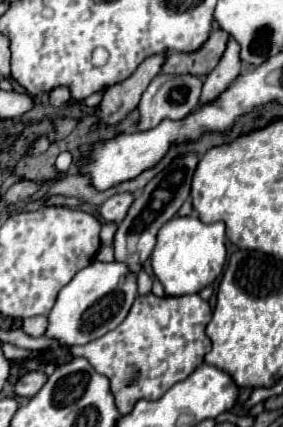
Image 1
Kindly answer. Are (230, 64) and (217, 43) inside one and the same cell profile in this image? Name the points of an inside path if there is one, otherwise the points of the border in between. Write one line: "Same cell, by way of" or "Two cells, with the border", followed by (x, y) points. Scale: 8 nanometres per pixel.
Two cells, with the border (203, 79), (217, 67), (219, 61), (223, 58), (230, 38)

